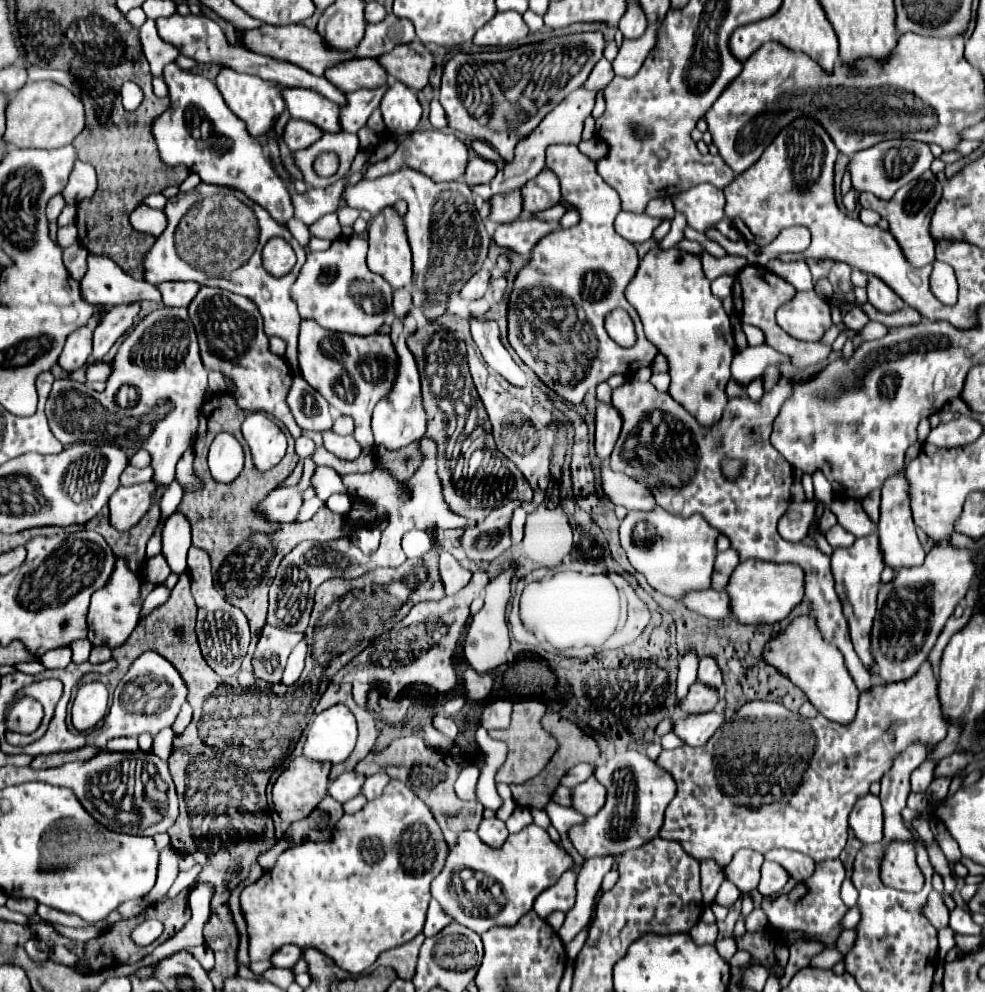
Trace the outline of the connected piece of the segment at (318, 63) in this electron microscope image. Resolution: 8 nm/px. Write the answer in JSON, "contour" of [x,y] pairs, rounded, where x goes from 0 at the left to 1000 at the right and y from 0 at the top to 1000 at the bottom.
{"contour":[[[265,25],[261,29],[249,29],[245,33],[241,33],[241,43],[243,45],[249,45],[251,49],[257,49],[259,53],[265,53],[265,55],[271,55],[271,57],[279,57],[279,59],[285,59],[285,61],[293,61],[293,64],[299,64],[304,66],[306,70],[314,72],[314,74],[320,74],[320,76],[328,76],[328,72],[332,68],[336,68],[338,64],[342,61],[350,61],[350,59],[356,59],[358,55],[356,53],[342,53],[342,51],[334,51],[326,37],[312,29],[310,25],[289,25],[289,27],[279,27],[279,25]]]}

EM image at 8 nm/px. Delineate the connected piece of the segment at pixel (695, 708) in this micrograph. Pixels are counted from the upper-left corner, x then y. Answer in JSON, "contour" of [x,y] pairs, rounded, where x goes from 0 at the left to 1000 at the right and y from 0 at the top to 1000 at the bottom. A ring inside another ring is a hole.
{"contour":[[[704,689],[697,697],[697,701],[693,705],[687,705],[685,715],[704,721],[704,719],[718,719],[722,717],[730,707],[730,699],[712,691],[712,689]]]}

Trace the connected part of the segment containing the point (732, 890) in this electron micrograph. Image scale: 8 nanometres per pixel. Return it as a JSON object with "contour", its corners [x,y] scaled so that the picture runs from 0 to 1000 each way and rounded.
{"contour":[[[736,888],[736,890],[730,894],[724,910],[726,910],[726,912],[732,912],[732,914],[742,914],[750,904],[752,904],[752,898],[750,898],[742,888]]]}

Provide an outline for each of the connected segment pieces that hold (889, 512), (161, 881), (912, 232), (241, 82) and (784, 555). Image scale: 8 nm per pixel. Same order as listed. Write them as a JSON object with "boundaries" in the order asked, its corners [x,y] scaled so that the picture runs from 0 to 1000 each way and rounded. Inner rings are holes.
{"boundaries":[[[[917,475],[903,481],[896,487],[894,493],[894,523],[892,523],[892,549],[894,557],[898,559],[898,570],[905,574],[917,574],[917,572],[931,572],[939,564],[939,555],[931,543],[929,537],[929,527],[925,521],[923,513],[923,503],[921,503],[921,485]]],[[[168,856],[168,858],[163,858],[159,890],[157,890],[153,902],[147,902],[147,904],[145,904],[149,910],[159,910],[159,908],[163,908],[163,906],[170,902],[172,894],[176,892],[176,888],[178,888],[178,884],[180,884],[180,878],[182,878],[182,876],[180,876],[180,868],[182,868],[182,860],[180,860],[178,856]]],[[[939,172],[933,180],[917,186],[907,201],[896,203],[884,195],[874,195],[872,197],[872,207],[890,213],[896,221],[903,223],[905,235],[909,239],[909,243],[915,247],[915,253],[919,255],[919,261],[923,263],[923,267],[927,269],[935,269],[935,267],[943,267],[949,263],[949,245],[943,237],[943,223],[945,223],[945,215],[951,207],[955,199],[955,184],[951,182],[951,178],[945,172]]],[[[224,70],[218,84],[220,84],[220,90],[224,92],[226,102],[232,106],[232,110],[237,110],[237,114],[245,122],[249,122],[255,138],[269,138],[273,132],[277,132],[279,122],[289,112],[289,102],[287,102],[285,94],[283,94],[281,84],[277,84],[277,82],[267,82],[267,80],[259,78],[259,76],[241,74],[237,70]]],[[[649,384],[632,386],[630,390],[626,390],[626,392],[622,394],[622,404],[620,404],[622,410],[630,416],[632,432],[630,432],[628,443],[618,462],[619,471],[623,475],[632,473],[631,465],[635,465],[635,461],[632,461],[631,453],[635,453],[635,449],[639,447],[637,444],[646,435],[649,430],[649,424],[651,424],[657,416],[665,414],[665,412],[667,412],[667,404],[671,404],[675,410],[675,414],[679,412],[679,416],[683,416],[685,423],[689,426],[689,434],[685,436],[685,453],[683,453],[683,459],[677,459],[677,461],[683,461],[683,463],[681,463],[681,465],[673,465],[673,467],[677,467],[675,473],[685,473],[687,477],[691,477],[691,481],[702,481],[702,503],[697,505],[697,501],[693,501],[693,509],[689,511],[689,507],[691,507],[689,503],[691,503],[691,501],[685,501],[685,499],[689,499],[687,495],[693,495],[693,493],[683,491],[681,485],[679,485],[679,487],[673,487],[673,489],[669,489],[669,485],[667,485],[665,489],[661,489],[661,497],[663,501],[667,503],[667,507],[669,507],[673,513],[677,513],[677,515],[681,515],[683,519],[689,519],[689,521],[699,521],[699,519],[704,519],[704,517],[712,517],[712,519],[720,525],[722,531],[726,531],[730,537],[734,537],[734,539],[738,539],[738,541],[742,543],[742,551],[750,555],[752,566],[756,566],[756,564],[773,564],[773,566],[785,566],[785,568],[805,568],[805,570],[813,570],[813,574],[817,574],[817,594],[819,594],[819,602],[821,602],[821,606],[823,606],[825,620],[827,620],[827,624],[829,624],[829,630],[831,630],[831,634],[834,634],[836,644],[842,646],[844,650],[850,650],[850,654],[852,654],[852,656],[856,658],[856,662],[858,662],[858,670],[860,670],[864,682],[868,684],[872,697],[878,697],[878,695],[882,695],[886,689],[884,689],[882,678],[876,674],[876,670],[874,670],[870,658],[866,656],[866,650],[864,650],[864,644],[862,644],[860,626],[858,626],[858,620],[856,620],[856,614],[854,614],[854,602],[850,602],[850,596],[848,596],[842,561],[836,559],[836,557],[834,557],[829,551],[825,551],[825,549],[819,549],[819,547],[801,547],[801,545],[797,545],[797,543],[789,537],[789,527],[791,527],[791,523],[795,521],[795,517],[799,515],[801,505],[803,505],[805,471],[783,451],[781,439],[783,439],[785,424],[787,424],[787,420],[789,420],[789,416],[791,416],[791,412],[793,412],[795,404],[799,402],[801,394],[803,394],[803,390],[801,390],[799,386],[797,386],[797,388],[791,386],[791,388],[783,390],[781,394],[777,394],[771,404],[764,404],[764,402],[758,400],[758,398],[756,398],[756,400],[748,400],[748,402],[740,402],[734,422],[732,422],[728,428],[716,432],[716,430],[712,430],[689,406],[682,400],[679,400],[678,394],[667,394],[661,386],[649,386]],[[697,447],[702,447],[702,449],[699,449],[699,463],[702,463],[702,465],[693,465],[693,457],[697,457],[697,455],[693,453],[693,449],[697,449]],[[736,461],[742,461],[742,463],[758,463],[758,479],[750,481],[750,483],[744,485],[744,487],[742,487],[742,485],[736,485],[736,481],[732,479],[732,463],[736,463]]]]}

